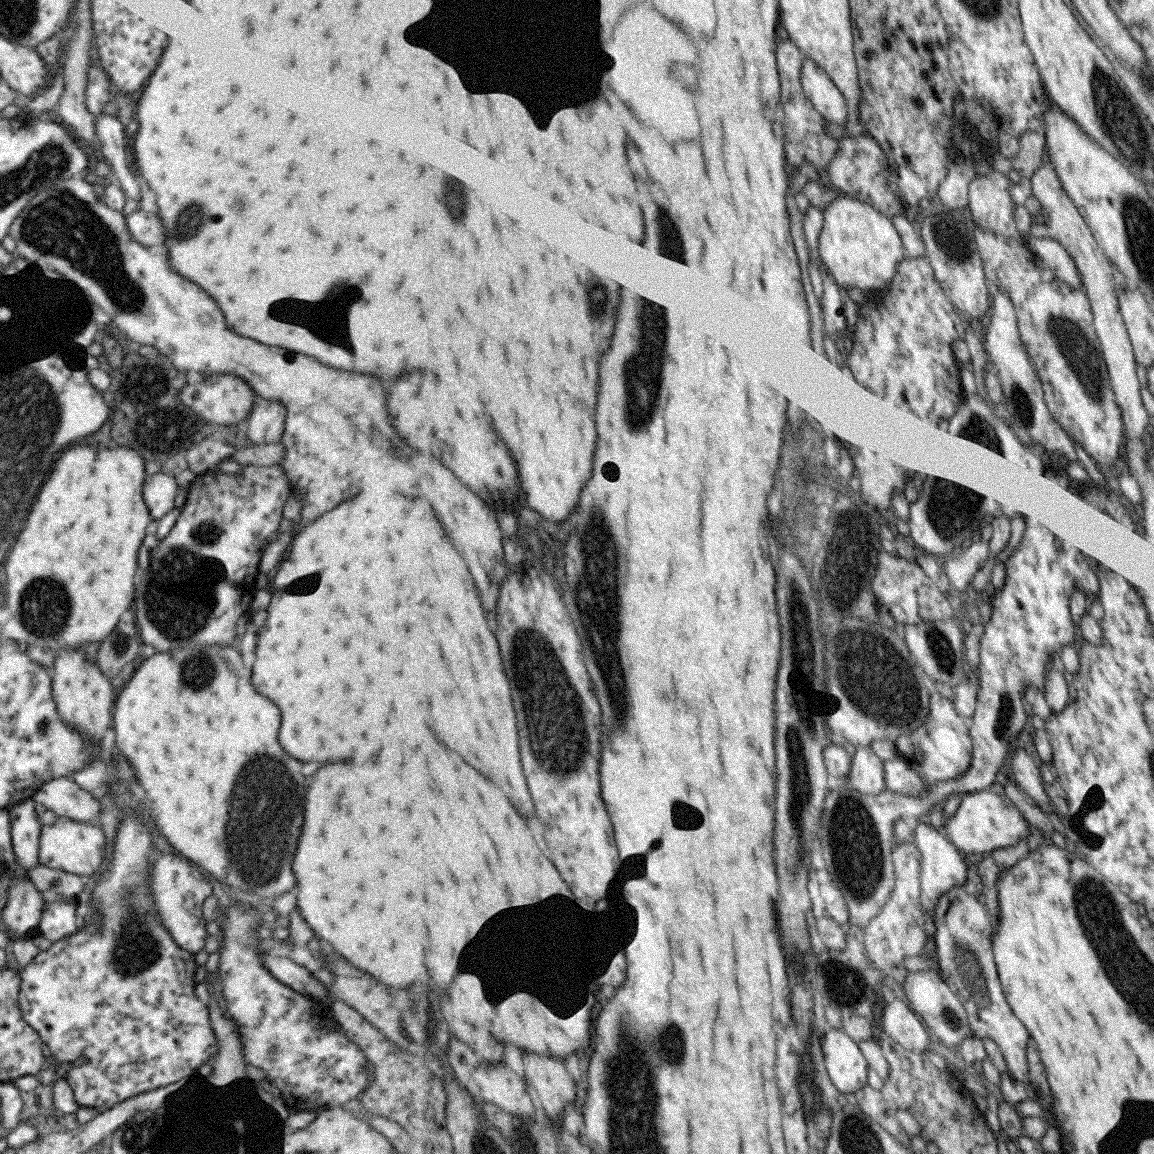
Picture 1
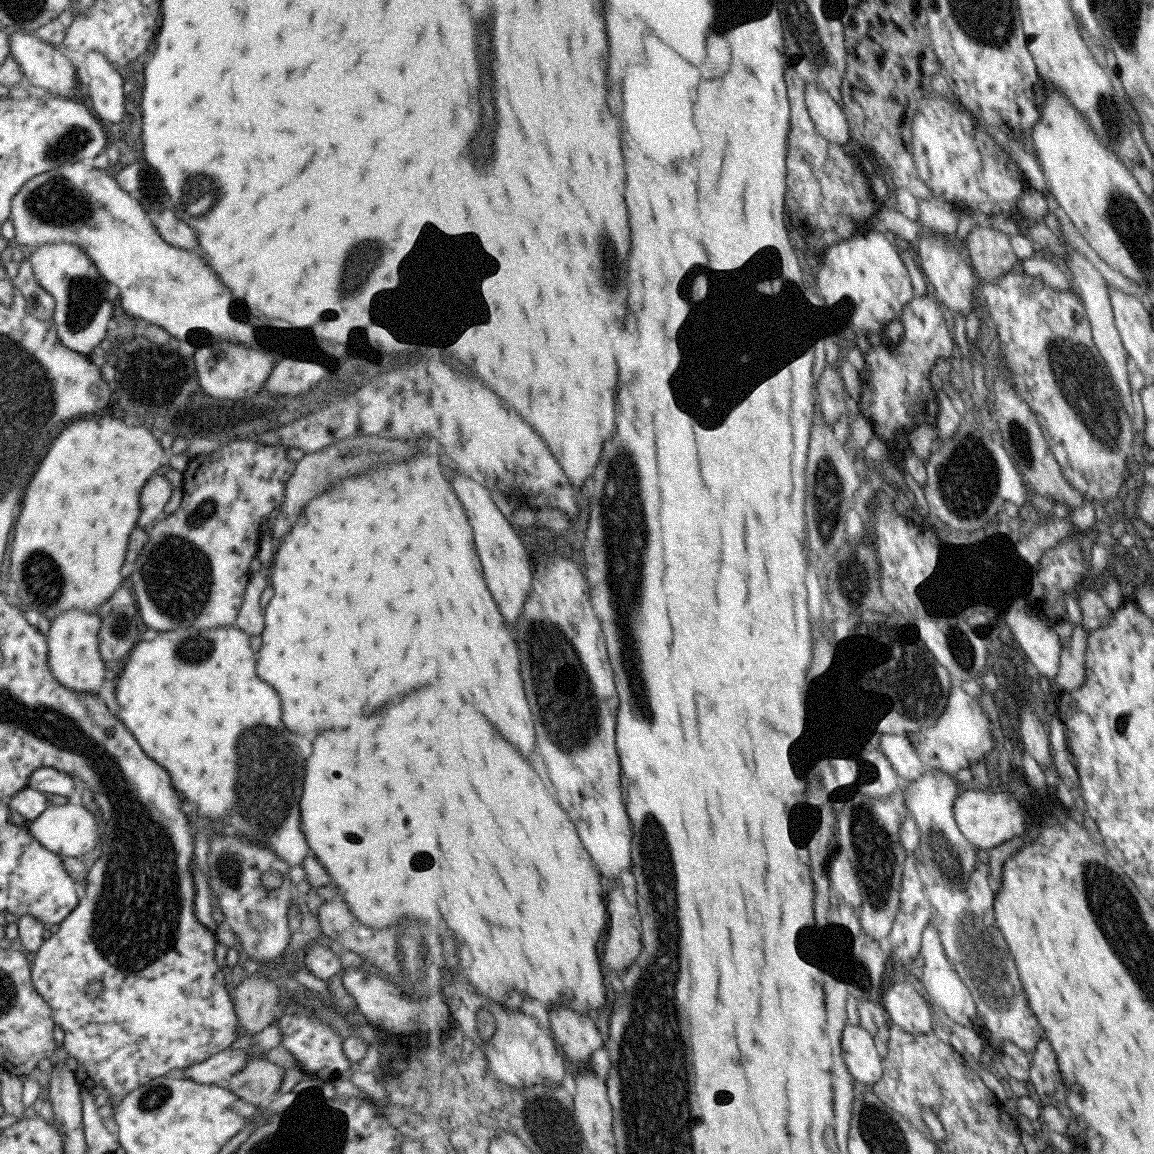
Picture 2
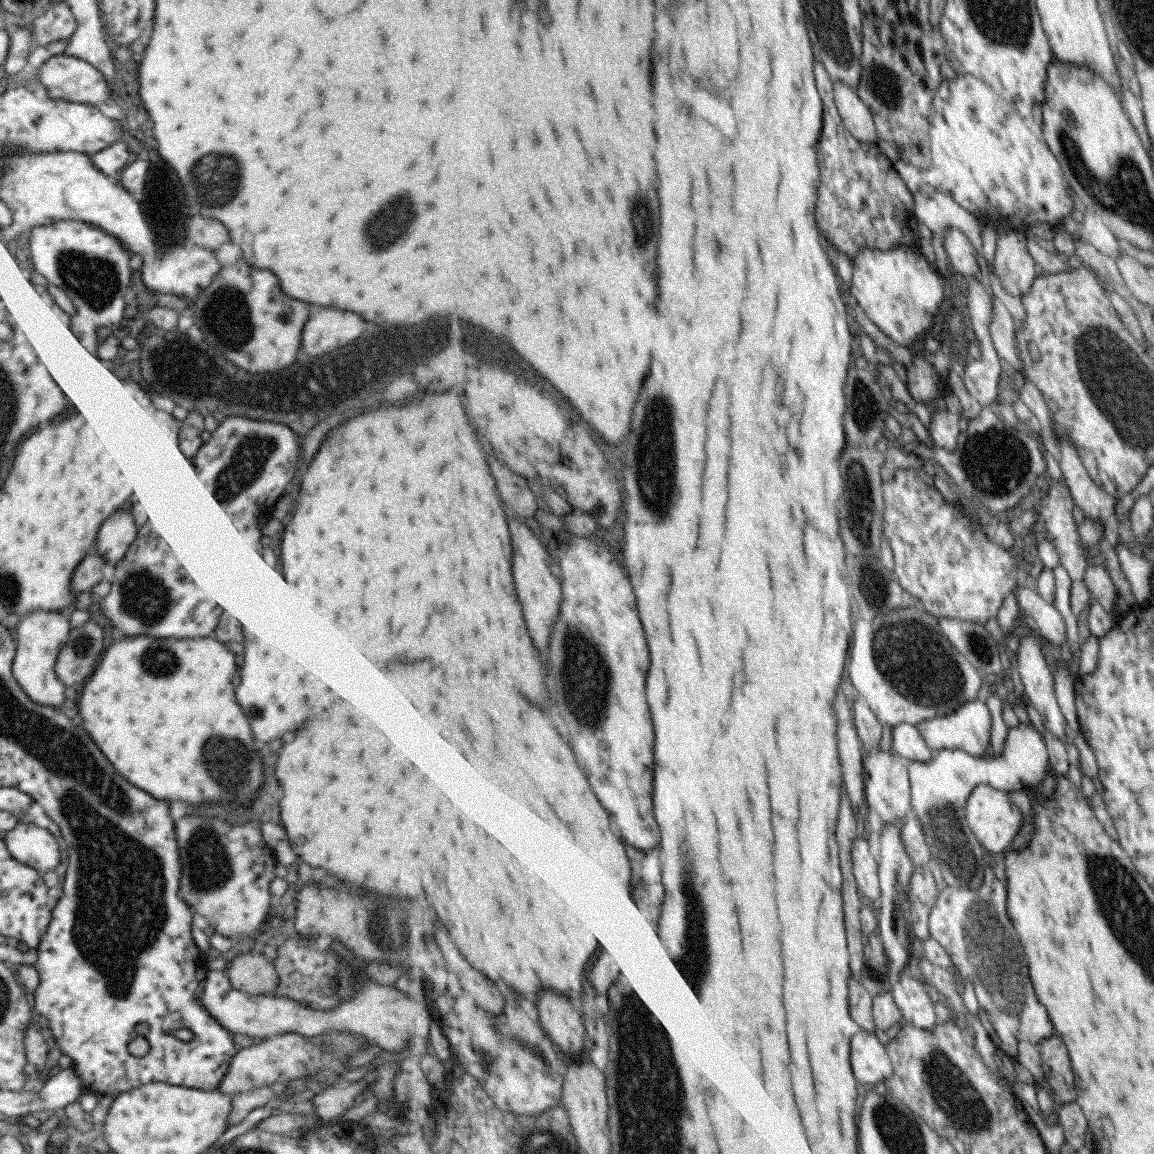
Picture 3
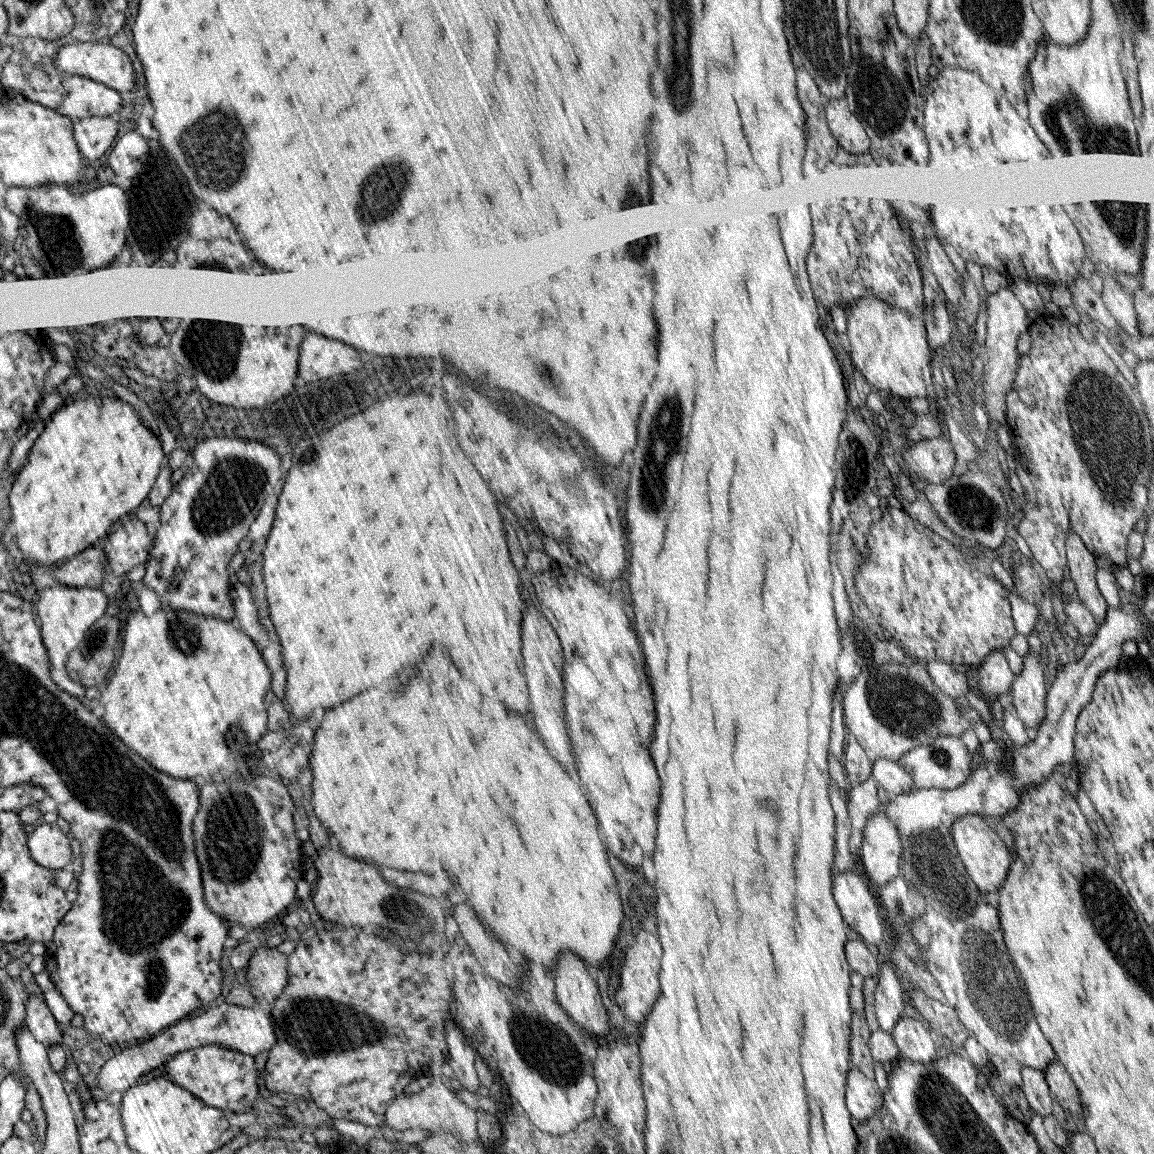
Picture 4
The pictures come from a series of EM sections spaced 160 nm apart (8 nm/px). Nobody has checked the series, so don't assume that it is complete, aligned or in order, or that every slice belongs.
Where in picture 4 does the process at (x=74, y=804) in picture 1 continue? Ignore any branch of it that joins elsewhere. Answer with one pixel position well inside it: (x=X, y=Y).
(x=13, y=798)

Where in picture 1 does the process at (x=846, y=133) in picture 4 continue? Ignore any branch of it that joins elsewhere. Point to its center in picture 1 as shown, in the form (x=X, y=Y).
(x=817, y=82)

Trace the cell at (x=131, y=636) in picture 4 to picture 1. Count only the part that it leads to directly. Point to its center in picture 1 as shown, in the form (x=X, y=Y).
(x=206, y=749)

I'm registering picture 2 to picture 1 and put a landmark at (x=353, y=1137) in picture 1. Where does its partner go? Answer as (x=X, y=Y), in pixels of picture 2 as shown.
(x=368, y=1111)

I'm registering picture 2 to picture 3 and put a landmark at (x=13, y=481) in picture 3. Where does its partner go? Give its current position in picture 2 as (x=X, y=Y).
(x=35, y=461)

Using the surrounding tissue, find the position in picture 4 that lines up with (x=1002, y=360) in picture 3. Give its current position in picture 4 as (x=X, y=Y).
(x=984, y=399)

